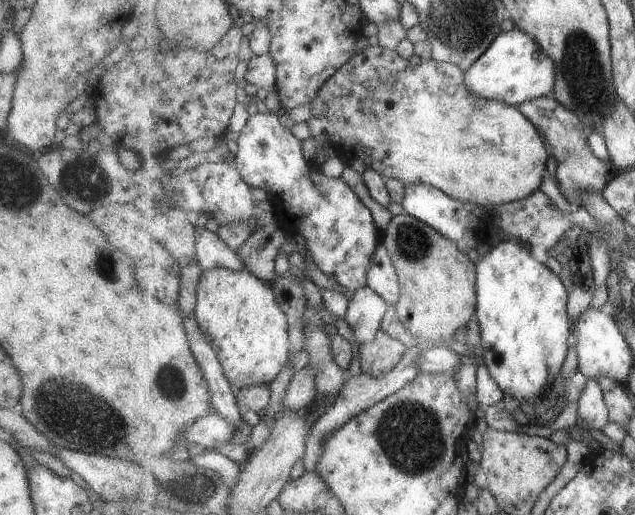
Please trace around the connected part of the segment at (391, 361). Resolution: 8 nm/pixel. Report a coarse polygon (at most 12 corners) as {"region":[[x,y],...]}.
{"region":[[380,329],[359,345],[362,373],[381,378],[407,349]]}

